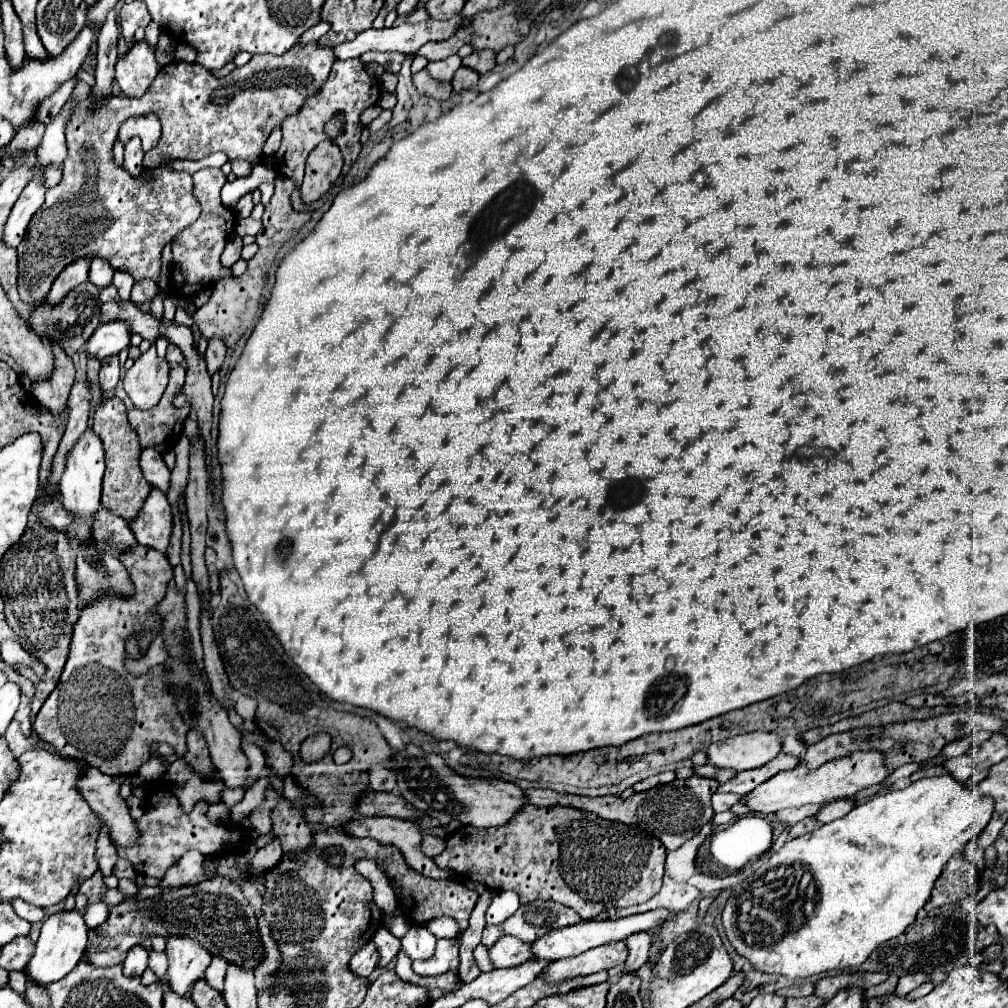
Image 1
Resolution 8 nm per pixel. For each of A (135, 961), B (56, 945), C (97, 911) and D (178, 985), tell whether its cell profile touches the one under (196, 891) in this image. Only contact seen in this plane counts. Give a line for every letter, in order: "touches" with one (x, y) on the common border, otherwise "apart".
A: touches (130, 950)
B: touches (87, 943)
C: touches (103, 922)
D: touches (196, 942)

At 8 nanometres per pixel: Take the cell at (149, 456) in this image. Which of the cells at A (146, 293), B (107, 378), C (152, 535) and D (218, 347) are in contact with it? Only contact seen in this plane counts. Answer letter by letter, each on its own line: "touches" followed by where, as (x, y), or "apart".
A: apart
B: apart
C: touches (160, 490)
D: apart

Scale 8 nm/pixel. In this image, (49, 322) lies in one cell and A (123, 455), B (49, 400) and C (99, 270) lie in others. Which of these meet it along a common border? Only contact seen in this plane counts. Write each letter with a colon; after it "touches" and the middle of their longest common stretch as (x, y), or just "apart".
A: apart
B: touches (63, 350)
C: touches (94, 285)

